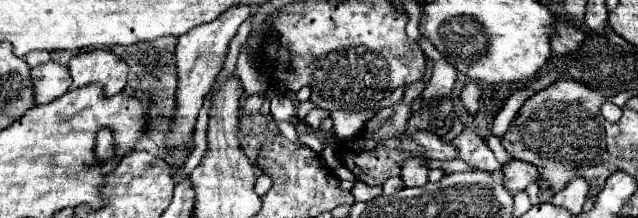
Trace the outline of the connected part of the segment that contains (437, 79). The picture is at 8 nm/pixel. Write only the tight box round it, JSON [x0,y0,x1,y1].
[419,37,457,101]

